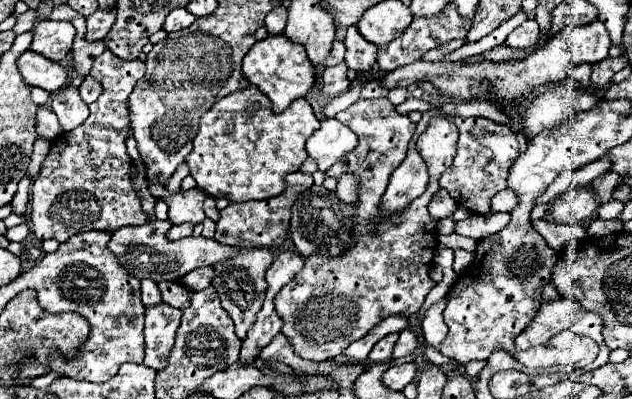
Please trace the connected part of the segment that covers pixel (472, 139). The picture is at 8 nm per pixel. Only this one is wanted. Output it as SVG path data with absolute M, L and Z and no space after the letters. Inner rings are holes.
M450 118L458 126L458 154L452 162L452 166L442 174L440 186L446 188L458 206L466 208L472 214L488 214L490 212L490 200L500 190L506 188L508 170L512 168L512 162L520 156L520 150L528 146L528 140L524 134L512 132L508 126L496 124L486 118Z

